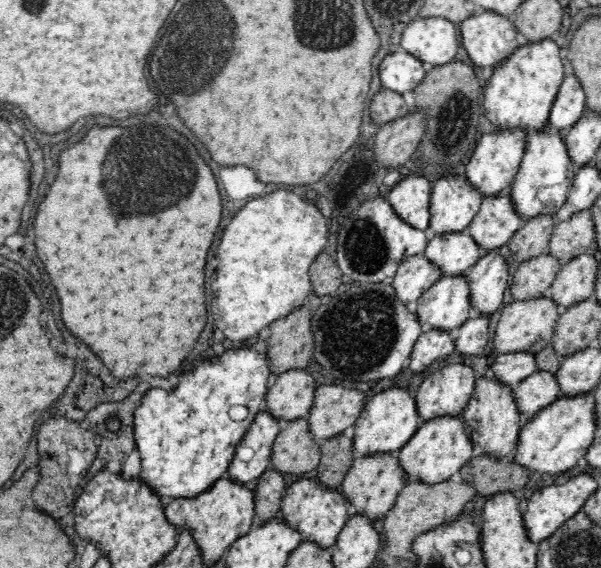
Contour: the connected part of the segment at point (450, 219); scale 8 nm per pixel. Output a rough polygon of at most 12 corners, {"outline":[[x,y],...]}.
{"outline":[[463,175],[435,182],[429,237],[470,226],[483,195]]}

